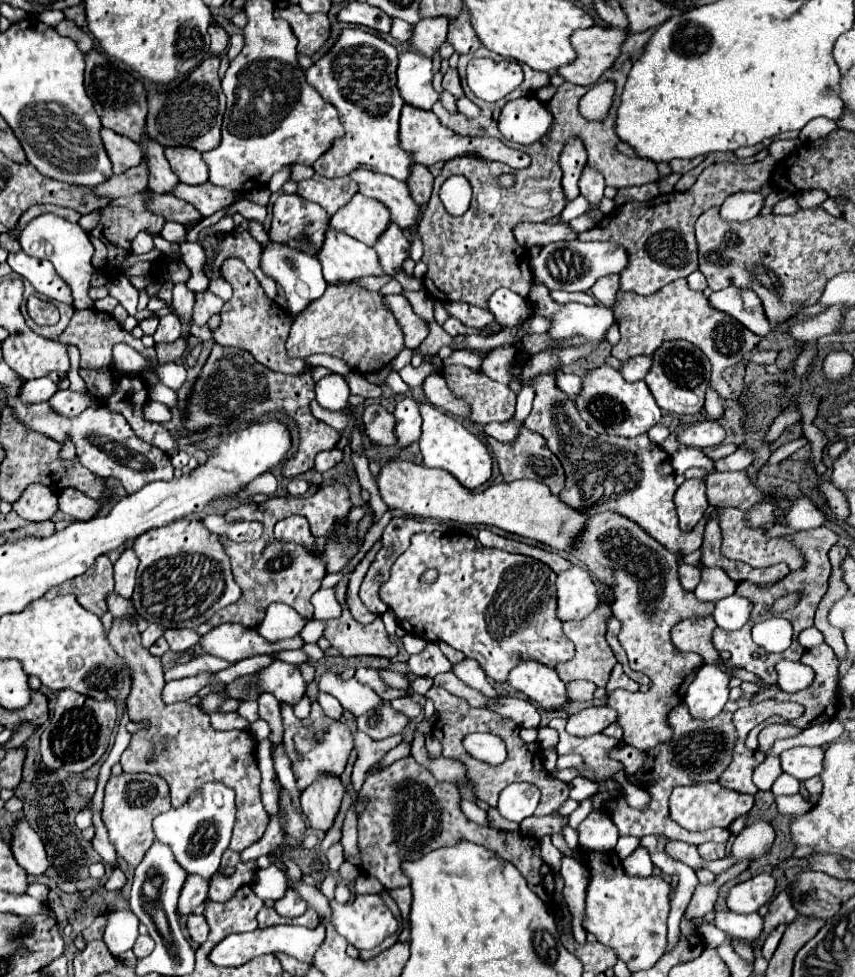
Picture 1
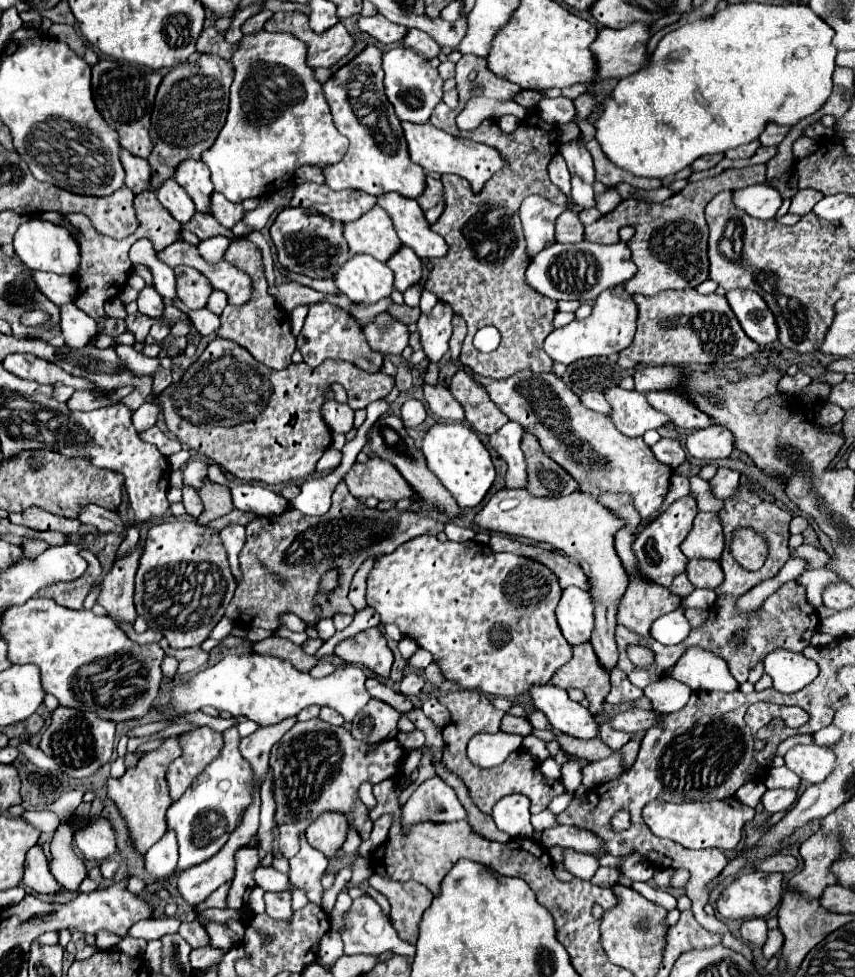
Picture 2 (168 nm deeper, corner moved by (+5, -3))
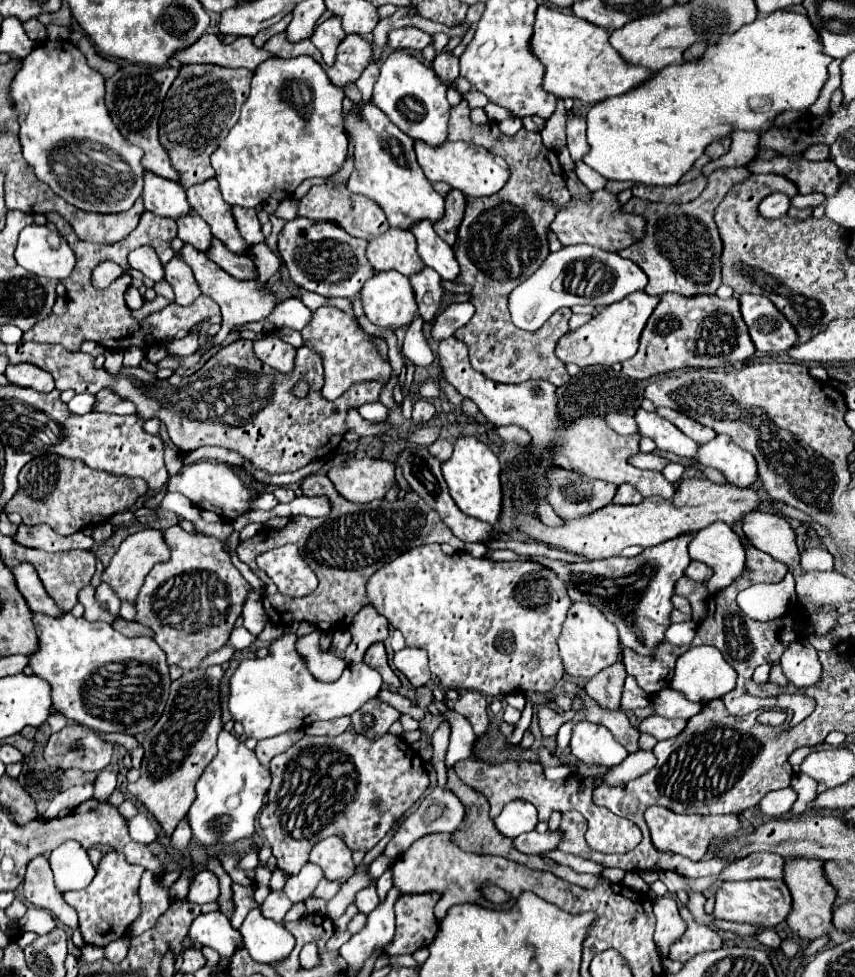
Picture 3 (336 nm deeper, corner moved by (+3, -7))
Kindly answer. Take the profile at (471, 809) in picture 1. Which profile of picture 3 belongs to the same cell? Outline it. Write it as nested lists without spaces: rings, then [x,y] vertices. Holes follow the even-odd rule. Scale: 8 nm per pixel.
[[[434,787],[420,803],[416,813],[406,817],[394,835],[394,839],[388,843],[384,855],[398,859],[416,839],[428,833],[452,833],[460,819],[464,817],[464,807],[460,807],[460,799],[448,791]]]

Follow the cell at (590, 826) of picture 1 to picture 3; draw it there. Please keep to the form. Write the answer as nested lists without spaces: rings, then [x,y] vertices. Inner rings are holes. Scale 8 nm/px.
[[[530,831],[530,833],[522,833],[520,837],[514,839],[514,847],[520,851],[520,853],[534,853],[534,855],[542,855],[546,851],[552,851],[558,847],[558,841],[560,841],[560,831],[546,831],[546,833],[536,833],[536,831]]]

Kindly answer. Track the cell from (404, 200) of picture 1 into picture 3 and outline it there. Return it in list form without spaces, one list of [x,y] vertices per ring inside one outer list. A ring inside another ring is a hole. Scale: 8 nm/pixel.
[[[416,223],[416,227],[412,227],[412,233],[418,239],[418,255],[422,257],[424,265],[438,271],[442,279],[456,281],[460,275],[460,265],[454,257],[452,247],[448,247],[448,243],[438,237],[432,223]]]

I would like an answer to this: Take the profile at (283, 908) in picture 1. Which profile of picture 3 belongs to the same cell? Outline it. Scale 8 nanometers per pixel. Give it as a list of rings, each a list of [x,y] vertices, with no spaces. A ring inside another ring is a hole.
[[[270,891],[266,901],[262,903],[262,915],[276,923],[282,923],[284,915],[290,911],[292,901],[284,895],[284,891]]]

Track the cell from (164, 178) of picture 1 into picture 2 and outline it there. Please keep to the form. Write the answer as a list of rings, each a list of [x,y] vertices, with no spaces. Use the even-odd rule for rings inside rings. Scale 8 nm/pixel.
[[[174,177],[166,179],[158,189],[156,189],[156,199],[172,213],[172,217],[180,223],[190,221],[190,217],[194,215],[196,207],[192,203],[192,199],[188,197],[188,193],[176,183]]]

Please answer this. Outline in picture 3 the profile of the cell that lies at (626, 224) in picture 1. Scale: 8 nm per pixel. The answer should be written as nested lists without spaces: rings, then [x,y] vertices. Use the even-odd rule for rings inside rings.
[[[726,167],[716,169],[710,175],[706,191],[688,203],[652,203],[632,197],[622,209],[626,213],[640,213],[648,219],[646,235],[642,241],[634,243],[628,249],[622,249],[620,255],[640,265],[648,275],[648,295],[678,293],[684,297],[694,295],[714,295],[722,285],[722,239],[714,223],[714,209],[720,205],[724,195],[734,183],[744,181],[750,175],[746,167]]]

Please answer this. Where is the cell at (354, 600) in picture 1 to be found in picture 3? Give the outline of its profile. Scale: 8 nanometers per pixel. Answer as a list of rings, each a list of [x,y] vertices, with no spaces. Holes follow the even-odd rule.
[[[310,475],[301,482],[300,487],[304,495],[324,496],[330,499],[330,513],[326,517],[304,517],[296,515],[290,517],[288,525],[284,529],[262,529],[254,537],[240,541],[236,547],[238,559],[246,565],[252,567],[252,571],[266,583],[262,603],[264,611],[270,617],[272,623],[288,625],[292,621],[306,621],[318,627],[320,631],[336,631],[336,629],[348,629],[354,615],[370,605],[370,599],[366,595],[366,583],[368,579],[384,565],[390,563],[396,555],[410,551],[414,547],[420,547],[424,543],[447,543],[455,551],[462,551],[464,543],[456,539],[450,529],[442,523],[440,515],[426,505],[424,499],[418,495],[406,495],[410,497],[410,503],[406,499],[396,499],[396,501],[370,501],[364,505],[354,505],[346,499],[342,499],[340,494],[334,489],[331,481],[326,475]],[[294,543],[300,547],[300,553],[304,559],[310,561],[312,571],[318,577],[318,587],[312,591],[308,597],[302,599],[292,599],[282,595],[274,581],[264,575],[264,571],[258,571],[256,557],[260,551],[268,551],[280,545]]]

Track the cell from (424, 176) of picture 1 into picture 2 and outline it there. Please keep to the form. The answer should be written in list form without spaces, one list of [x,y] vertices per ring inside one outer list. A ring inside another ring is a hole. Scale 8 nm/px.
[[[426,177],[426,189],[420,197],[416,197],[416,201],[422,207],[428,223],[434,223],[434,219],[438,219],[438,213],[442,213],[442,183]]]

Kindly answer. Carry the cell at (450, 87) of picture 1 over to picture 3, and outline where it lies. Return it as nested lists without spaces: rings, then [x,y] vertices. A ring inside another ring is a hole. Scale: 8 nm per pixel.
[[[440,51],[436,59],[432,61],[432,69],[448,81],[454,81],[458,77],[458,57],[452,55],[452,51]]]

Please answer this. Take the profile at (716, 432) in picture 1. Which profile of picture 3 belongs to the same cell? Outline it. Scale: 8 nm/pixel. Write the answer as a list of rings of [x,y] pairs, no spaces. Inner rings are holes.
[[[716,435],[710,443],[700,445],[698,461],[718,469],[734,487],[744,489],[758,481],[756,459],[748,451],[740,449],[728,435]]]

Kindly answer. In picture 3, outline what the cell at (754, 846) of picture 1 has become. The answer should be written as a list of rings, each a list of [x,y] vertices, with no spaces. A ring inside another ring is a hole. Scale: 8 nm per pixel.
[[[794,773],[792,777],[792,787],[796,789],[798,793],[798,799],[792,807],[792,813],[794,815],[800,815],[808,809],[808,805],[816,799],[816,781],[804,773]]]

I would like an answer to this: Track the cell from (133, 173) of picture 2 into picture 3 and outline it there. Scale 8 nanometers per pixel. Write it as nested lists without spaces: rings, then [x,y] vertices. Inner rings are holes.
[[[146,171],[144,175],[142,199],[144,199],[146,211],[152,211],[158,217],[180,219],[184,215],[194,213],[194,209],[186,201],[186,189],[180,183],[160,179],[150,171]]]

